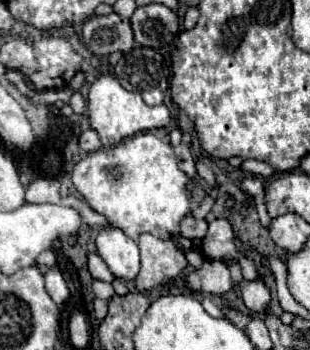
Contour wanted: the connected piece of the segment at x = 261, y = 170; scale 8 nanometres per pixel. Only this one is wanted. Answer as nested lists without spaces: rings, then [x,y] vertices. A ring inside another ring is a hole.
[[[245,160],[239,166],[243,172],[253,174],[253,176],[263,176],[263,178],[271,178],[275,174],[275,170],[267,164],[267,162],[259,162],[259,160]]]

